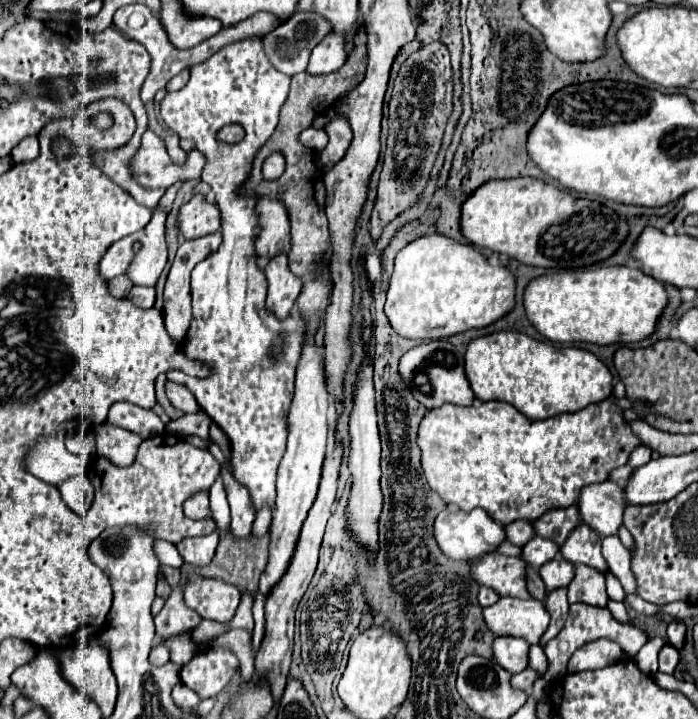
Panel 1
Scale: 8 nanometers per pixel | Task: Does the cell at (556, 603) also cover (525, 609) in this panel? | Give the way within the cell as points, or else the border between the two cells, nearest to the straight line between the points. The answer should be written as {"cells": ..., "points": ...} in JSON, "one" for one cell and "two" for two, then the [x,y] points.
{"cells":"two","points":[[539,643],[541,636],[547,631],[547,628],[550,624],[550,616],[547,612],[547,609],[545,608],[544,601]]}

